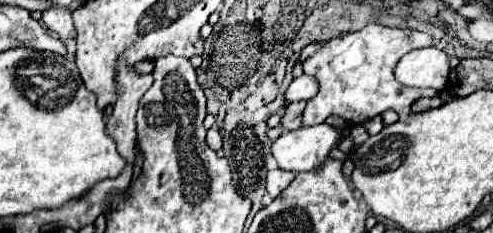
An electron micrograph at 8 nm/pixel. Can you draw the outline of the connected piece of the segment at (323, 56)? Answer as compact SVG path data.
M369 24L353 34L343 34L323 44L323 48L303 62L303 72L319 80L319 92L307 102L303 112L303 124L315 126L325 122L327 116L341 116L349 124L363 124L385 110L395 110L399 118L409 116L409 108L419 98L435 98L439 92L433 88L409 88L395 80L395 64L401 56L415 48L431 46L433 38L425 32L387 28Z

